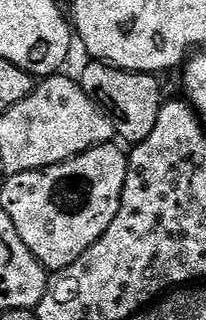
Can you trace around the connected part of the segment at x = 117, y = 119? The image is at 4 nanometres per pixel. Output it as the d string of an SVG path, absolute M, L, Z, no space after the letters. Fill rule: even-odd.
M95 60L87 63L81 74L78 74L80 87L90 96L94 105L108 117L112 127L116 129L116 138L125 138L128 144L146 140L154 123L158 121L158 112L162 105L160 98L161 79L155 74L139 74L133 70L119 70L117 66L109 66L106 62Z

